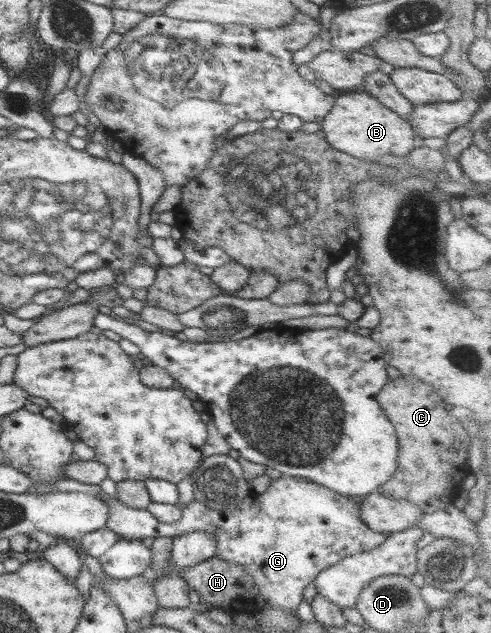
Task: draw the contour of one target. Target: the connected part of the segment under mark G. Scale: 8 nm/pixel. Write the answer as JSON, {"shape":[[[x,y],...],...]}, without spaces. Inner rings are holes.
{"shape":[[[280,477],[272,480],[265,492],[262,494],[250,493],[235,509],[209,509],[205,504],[193,500],[187,505],[178,506],[181,511],[181,519],[177,520],[177,523],[173,522],[173,524],[164,524],[155,520],[146,509],[133,509],[124,506],[117,499],[105,495],[98,485],[89,486],[63,478],[63,480],[57,480],[53,484],[53,491],[89,493],[89,495],[101,499],[109,509],[109,516],[105,520],[104,528],[109,529],[111,533],[123,540],[174,539],[189,532],[207,532],[215,539],[215,557],[242,566],[244,571],[250,574],[254,587],[261,595],[261,602],[290,613],[295,613],[302,600],[303,588],[309,582],[313,582],[318,572],[333,566],[338,560],[346,556],[373,550],[377,545],[385,542],[388,536],[387,533],[372,532],[361,522],[358,506],[353,500],[310,481],[293,477]]]}

